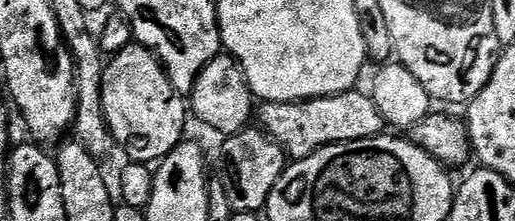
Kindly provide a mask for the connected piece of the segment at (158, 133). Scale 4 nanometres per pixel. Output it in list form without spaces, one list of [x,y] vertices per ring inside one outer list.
[[[129,44],[119,50],[101,75],[101,93],[105,122],[116,147],[129,155],[130,161],[152,165],[160,162],[182,143],[185,132],[187,100],[169,81],[161,61],[141,44]]]

